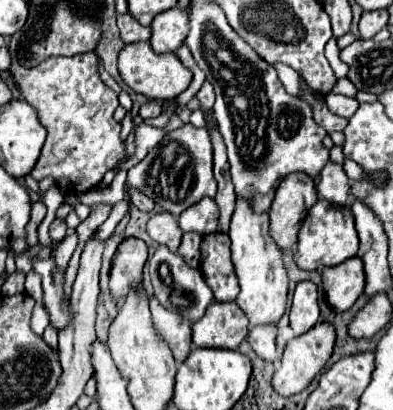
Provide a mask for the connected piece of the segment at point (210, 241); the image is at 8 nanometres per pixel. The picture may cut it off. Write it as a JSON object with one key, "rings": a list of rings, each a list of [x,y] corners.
{"rings":[[[222,231],[202,237],[200,271],[208,287],[214,291],[214,299],[220,303],[234,301],[239,293],[239,284],[234,266],[230,261],[230,241]]]}

